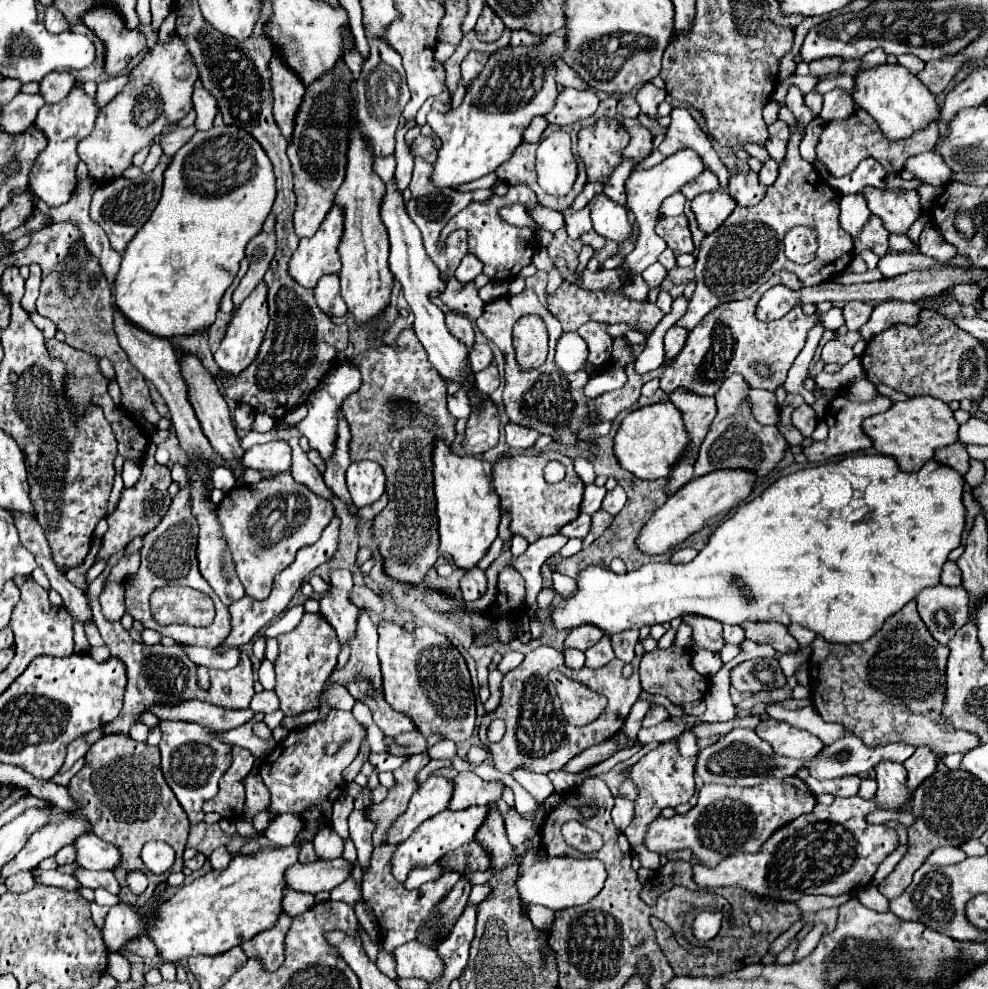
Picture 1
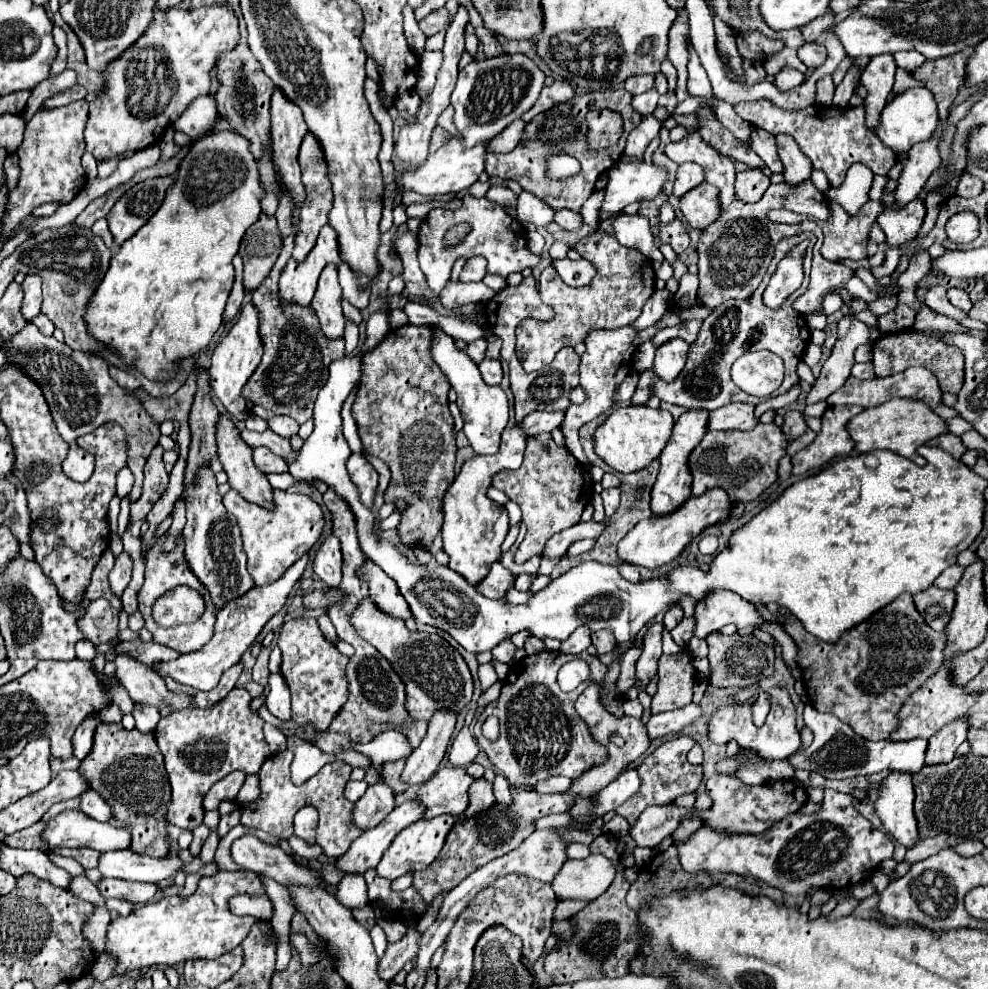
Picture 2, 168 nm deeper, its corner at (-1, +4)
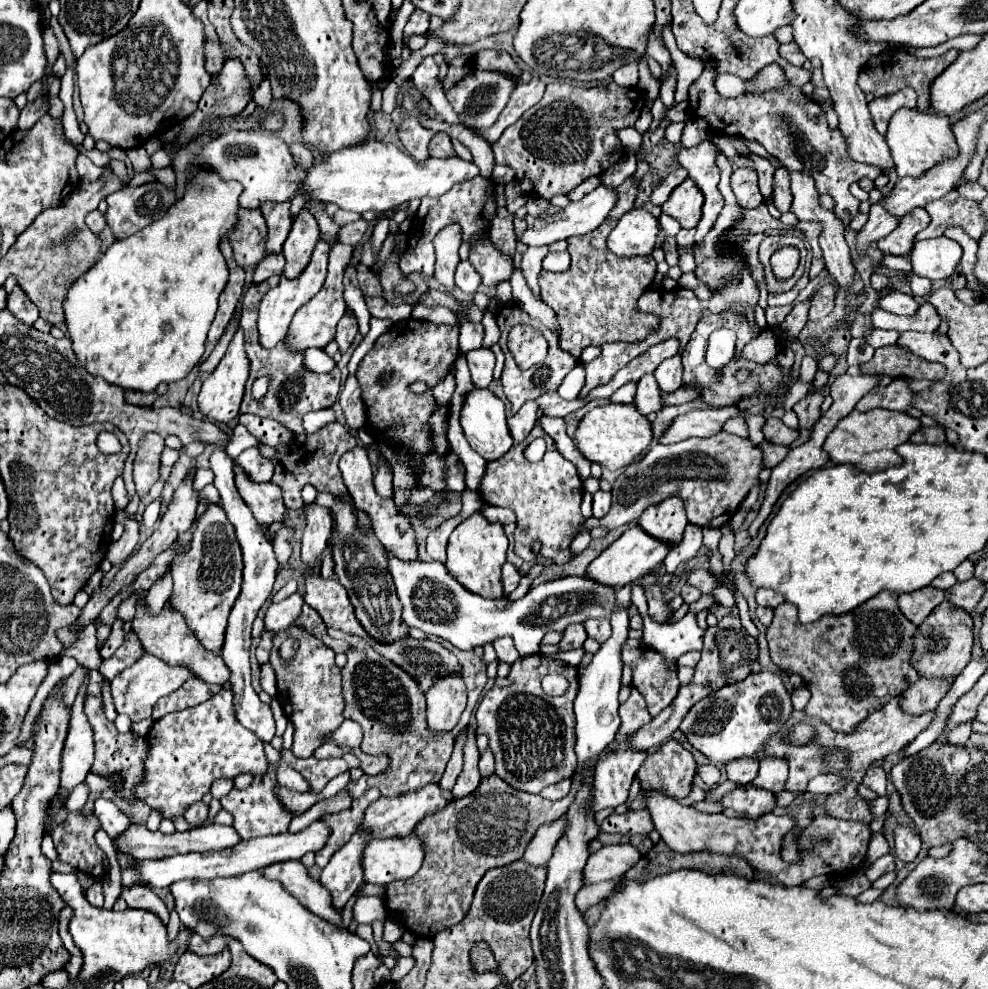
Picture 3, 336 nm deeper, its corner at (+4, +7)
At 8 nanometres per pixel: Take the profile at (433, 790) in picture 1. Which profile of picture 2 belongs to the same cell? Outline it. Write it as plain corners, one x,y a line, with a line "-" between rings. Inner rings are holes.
415,799
395,807
377,827
363,831
355,839
349,851
337,859
337,867
345,873
365,873
369,867
375,867
399,831
419,821
421,815
425,815
425,807
421,807

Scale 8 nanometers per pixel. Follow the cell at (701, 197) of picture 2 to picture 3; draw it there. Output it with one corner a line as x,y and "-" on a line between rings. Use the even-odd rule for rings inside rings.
686,178
680,186
676,186
670,194
670,198
662,204
662,214
668,214
672,218
676,218
682,228
696,228
702,216
702,204
704,204
704,196
700,192
700,188
696,188
696,184

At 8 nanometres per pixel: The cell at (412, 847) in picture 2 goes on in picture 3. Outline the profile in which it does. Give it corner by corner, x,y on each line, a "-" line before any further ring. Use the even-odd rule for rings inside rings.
416,836
372,840
364,848
364,882
386,886
392,880
412,878
424,860
424,846

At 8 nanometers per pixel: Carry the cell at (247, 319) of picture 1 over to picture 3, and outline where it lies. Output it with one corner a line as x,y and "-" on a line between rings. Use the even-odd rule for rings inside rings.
238,330
236,336
232,338
230,346
228,346
228,352
224,354
224,358
220,360
216,370
202,384
202,390
198,396
198,408
208,420
212,420
216,424
226,424
238,416
242,394
244,394
244,384
248,378
248,370
250,370
250,366
248,366
248,358
244,352
244,336
242,336
242,330

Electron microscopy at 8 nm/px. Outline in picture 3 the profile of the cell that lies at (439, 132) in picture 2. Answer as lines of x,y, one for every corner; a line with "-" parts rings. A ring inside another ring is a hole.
438,132
434,136
434,140
430,142
430,156
434,158
446,158
446,156
458,156
452,148
452,142
450,142
450,136
446,132

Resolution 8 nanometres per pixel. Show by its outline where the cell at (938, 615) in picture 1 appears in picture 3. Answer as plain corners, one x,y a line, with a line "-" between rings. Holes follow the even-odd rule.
926,586
922,590
916,590
912,594
900,594
898,596
898,608
904,612
908,620
912,620
916,626
922,624
922,620
946,598
944,590
936,590
932,586

